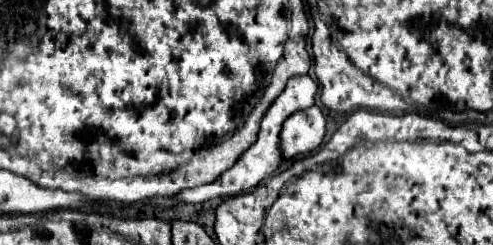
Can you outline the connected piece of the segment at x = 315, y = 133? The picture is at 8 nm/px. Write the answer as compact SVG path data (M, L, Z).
M319 106L295 112L287 118L281 132L281 148L285 158L295 158L317 150L325 136L325 118Z

